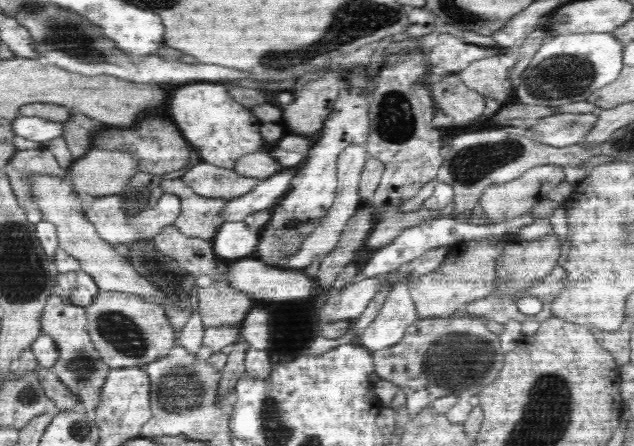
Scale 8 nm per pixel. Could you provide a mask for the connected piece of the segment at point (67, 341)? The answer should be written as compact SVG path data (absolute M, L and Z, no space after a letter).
M53 292L44 306L40 325L42 333L50 335L58 347L59 358L54 362L52 371L57 374L64 386L80 400L77 410L85 413L94 412L101 403L104 381L108 377L111 367L104 363L96 347L92 345L87 330L85 307L64 302L58 294Z

